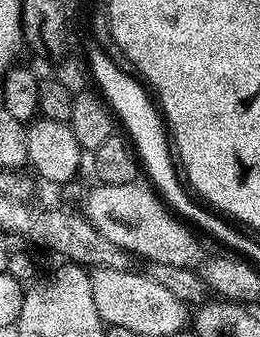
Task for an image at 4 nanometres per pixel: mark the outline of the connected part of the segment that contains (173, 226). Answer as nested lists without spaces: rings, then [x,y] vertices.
[[[136,181],[129,185],[95,185],[83,199],[82,216],[97,233],[106,240],[113,241],[114,245],[121,246],[132,256],[140,255],[151,263],[198,268],[205,259],[203,247],[199,244],[200,236],[191,235],[192,228],[176,218],[150,186],[142,187],[141,184],[142,182]]]

